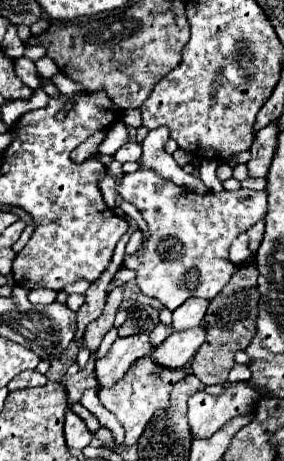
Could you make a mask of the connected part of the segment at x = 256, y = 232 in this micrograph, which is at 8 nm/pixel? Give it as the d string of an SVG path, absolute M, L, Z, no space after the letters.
M259 220L257 226L251 226L251 228L247 230L247 234L249 234L249 238L251 238L251 242L249 242L249 250L251 250L251 252L257 252L259 244L261 244L261 238L263 238L263 230L265 230L265 220Z

